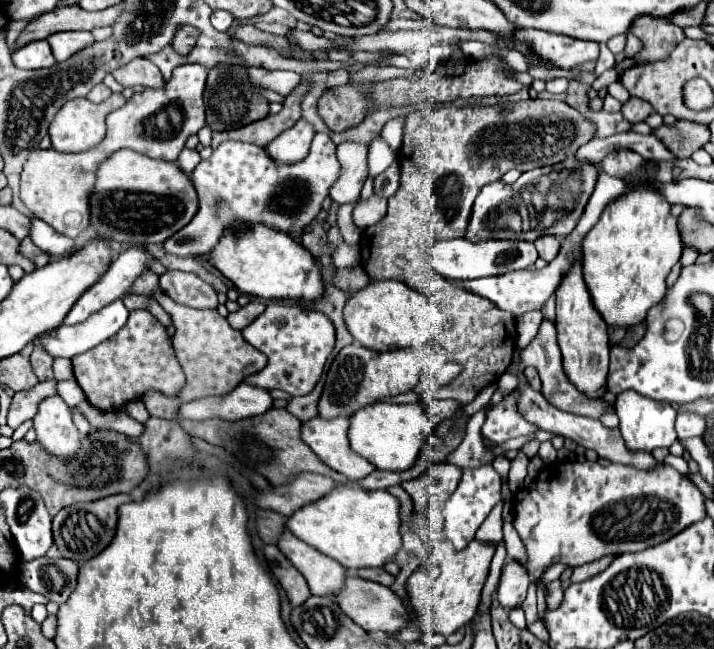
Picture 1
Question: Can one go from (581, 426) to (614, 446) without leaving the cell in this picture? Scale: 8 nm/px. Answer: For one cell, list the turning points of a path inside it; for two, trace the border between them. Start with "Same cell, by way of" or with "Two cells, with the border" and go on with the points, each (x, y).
Same cell, by way of (600, 434)

